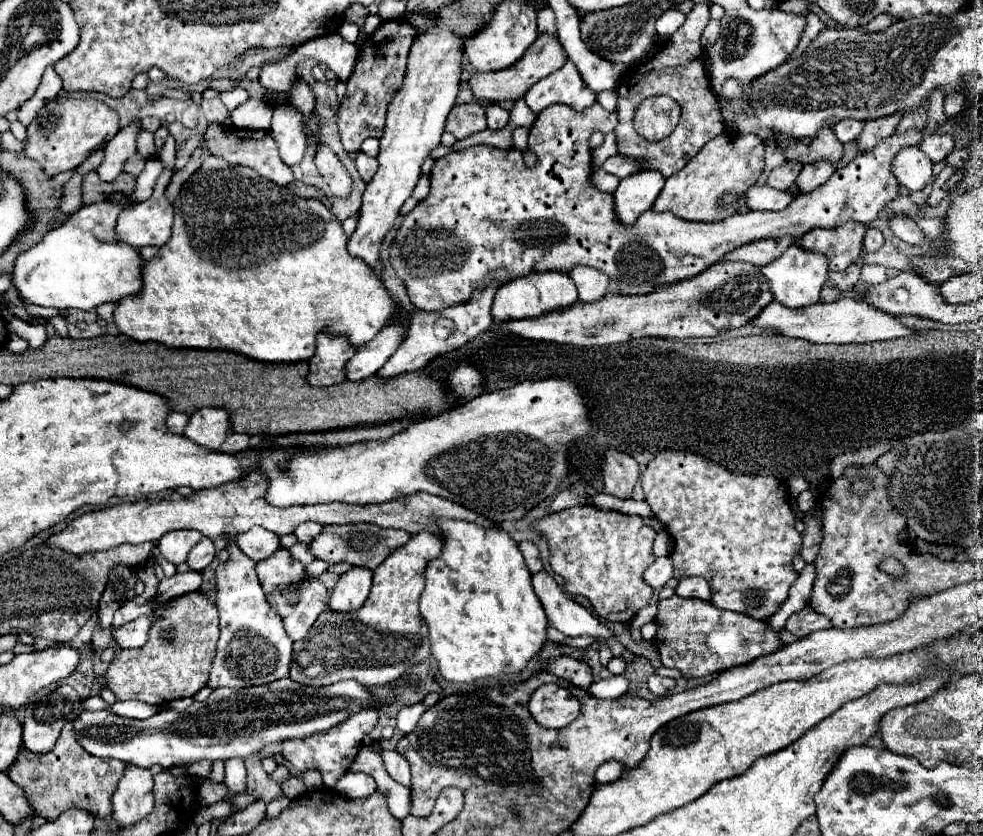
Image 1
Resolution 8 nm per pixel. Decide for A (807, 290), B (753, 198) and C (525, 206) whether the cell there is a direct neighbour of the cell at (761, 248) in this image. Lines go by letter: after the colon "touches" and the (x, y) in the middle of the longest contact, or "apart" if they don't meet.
A: touches (779, 255)
B: apart
C: touches (757, 240)

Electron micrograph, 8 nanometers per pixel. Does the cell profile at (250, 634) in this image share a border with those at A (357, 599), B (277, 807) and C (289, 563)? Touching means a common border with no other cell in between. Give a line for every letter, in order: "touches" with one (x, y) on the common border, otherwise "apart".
A: apart
B: apart
C: touches (258, 579)

